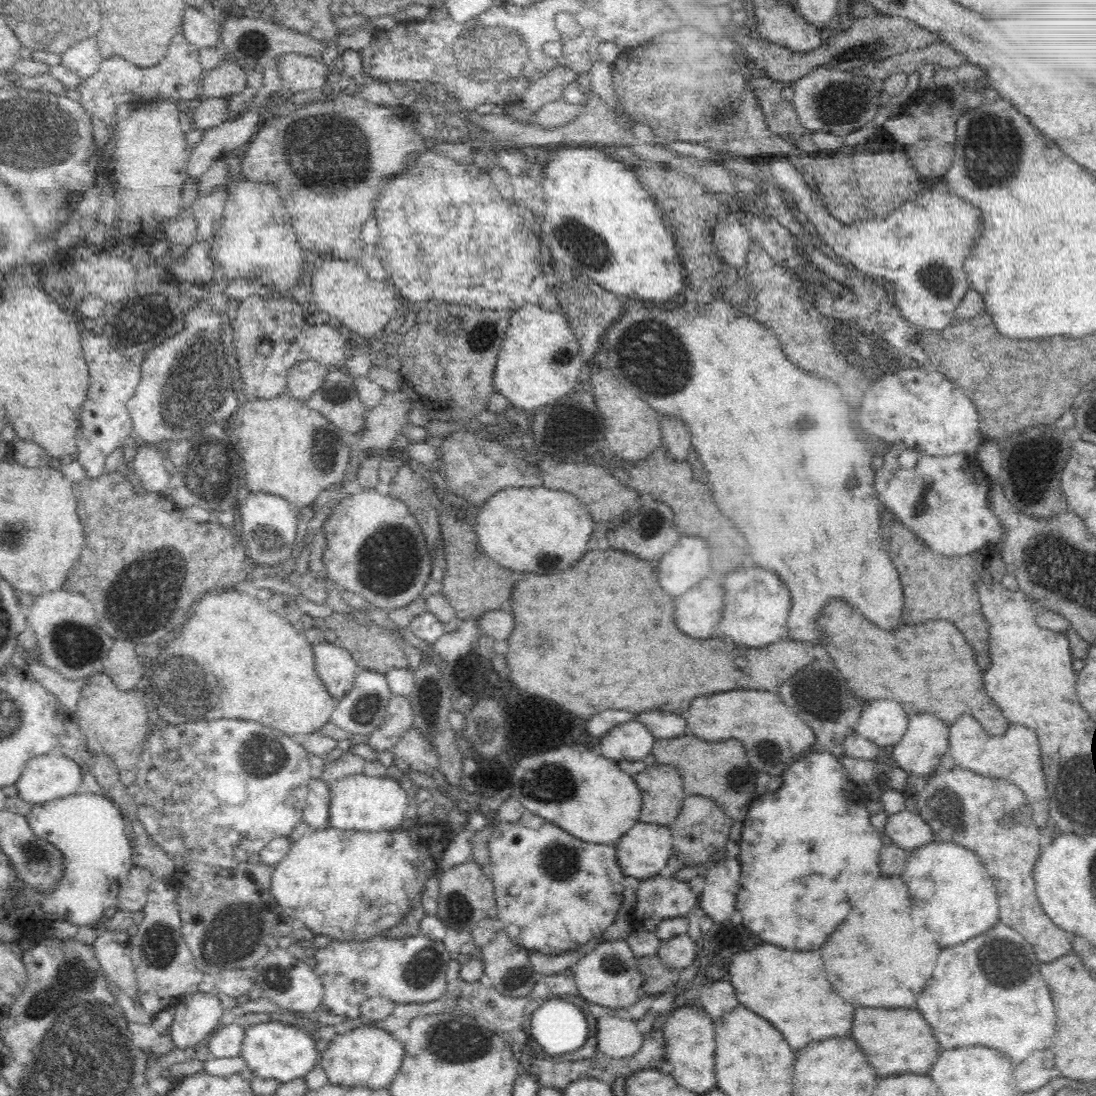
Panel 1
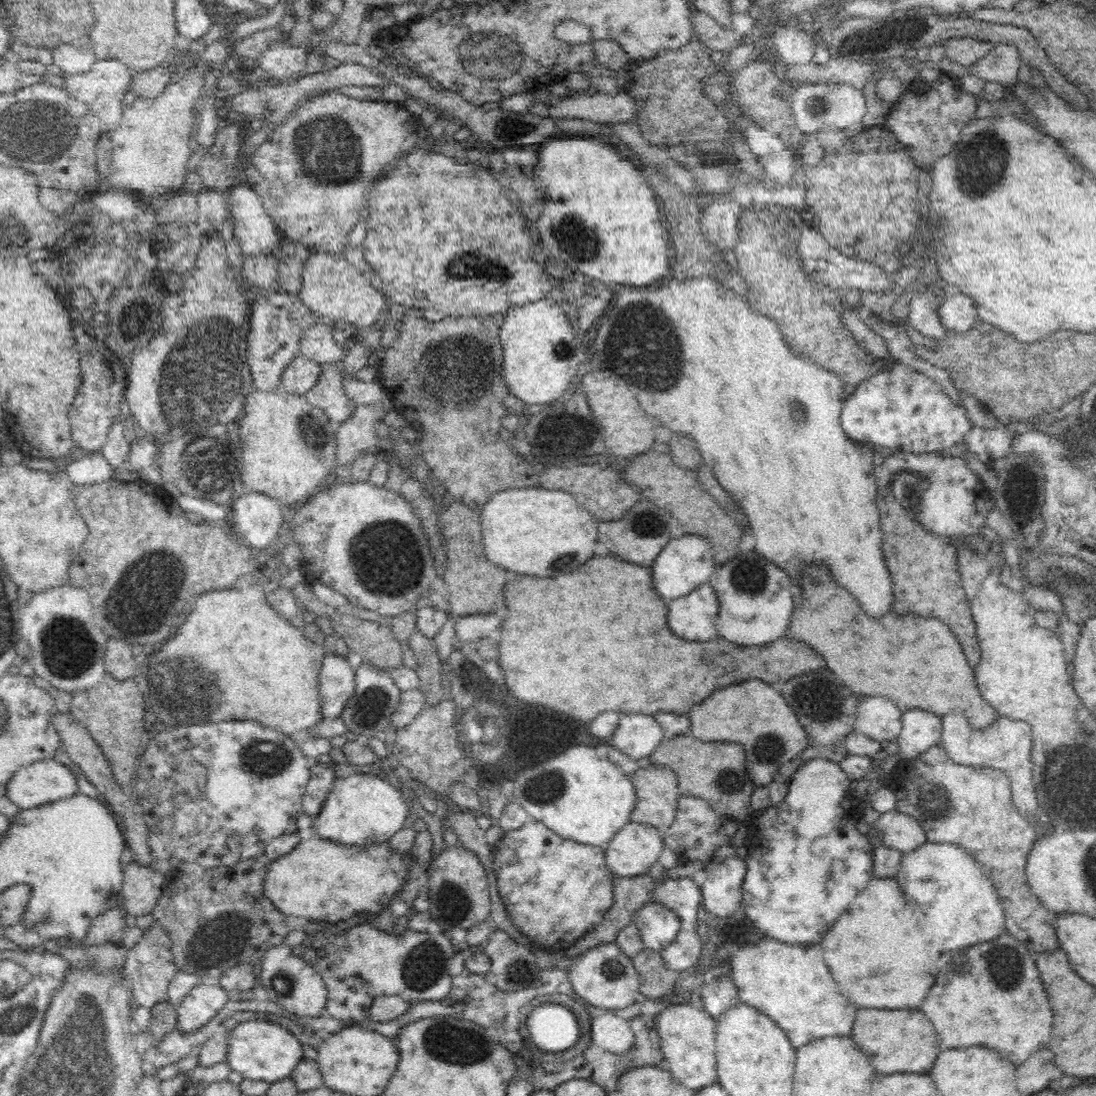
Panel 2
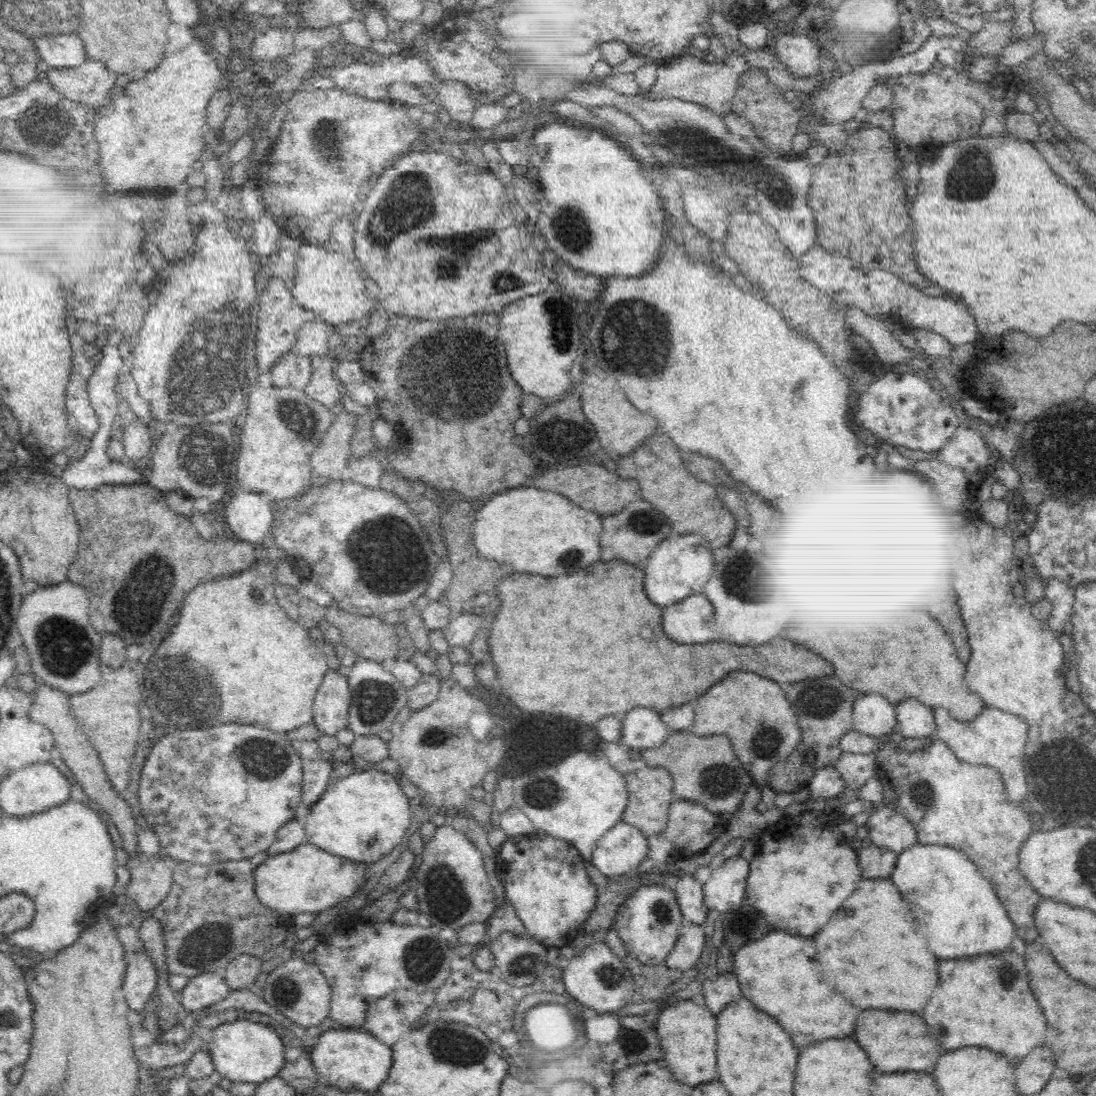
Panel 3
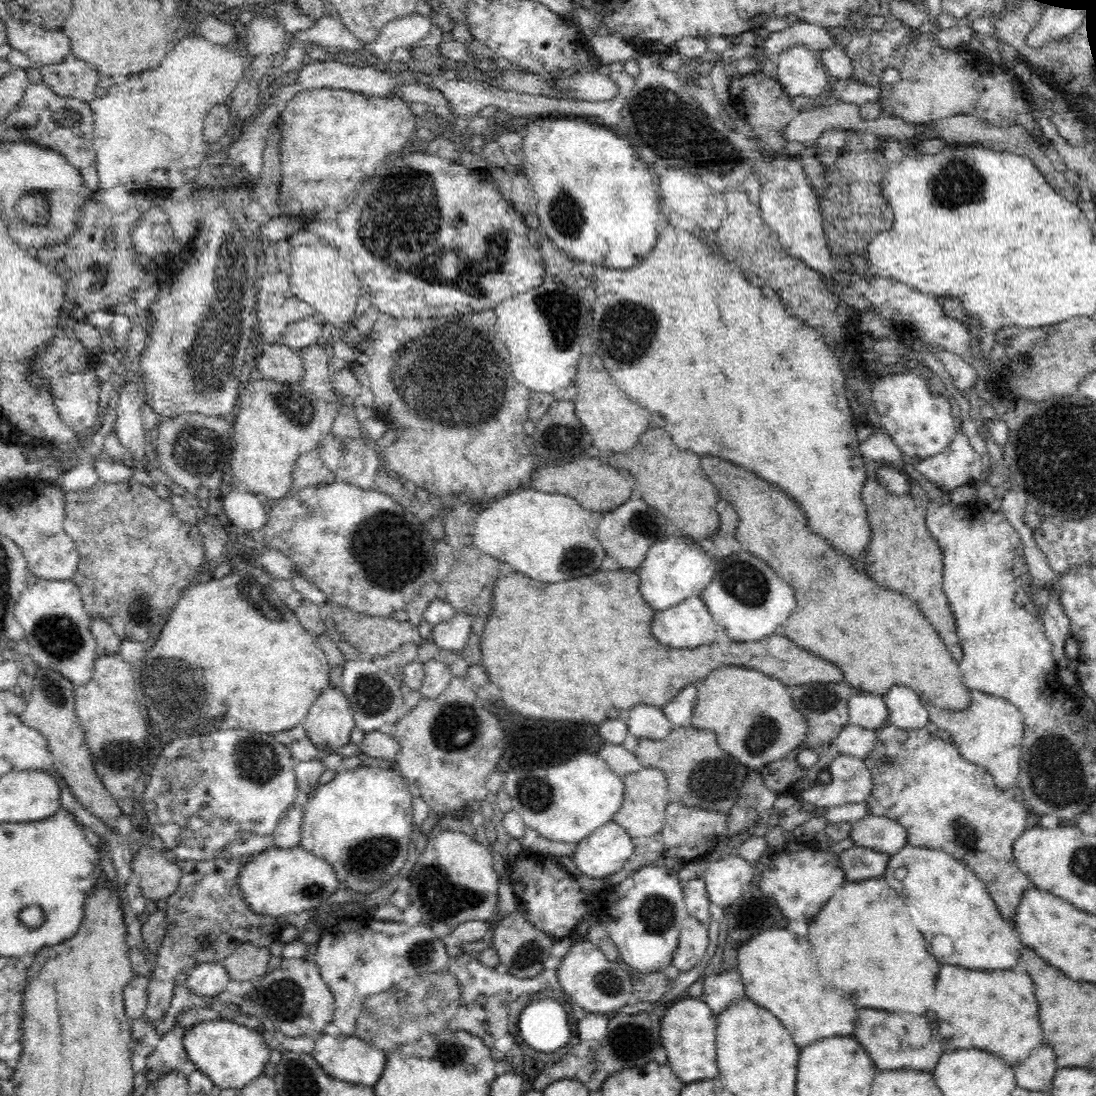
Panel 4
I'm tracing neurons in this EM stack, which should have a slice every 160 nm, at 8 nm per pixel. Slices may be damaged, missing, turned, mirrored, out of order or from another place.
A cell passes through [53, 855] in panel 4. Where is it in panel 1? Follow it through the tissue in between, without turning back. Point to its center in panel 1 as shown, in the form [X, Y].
[98, 858]

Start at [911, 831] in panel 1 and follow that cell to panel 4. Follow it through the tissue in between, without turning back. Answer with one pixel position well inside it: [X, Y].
[882, 834]

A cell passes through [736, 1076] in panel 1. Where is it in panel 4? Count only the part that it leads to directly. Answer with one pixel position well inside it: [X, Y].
[757, 1057]

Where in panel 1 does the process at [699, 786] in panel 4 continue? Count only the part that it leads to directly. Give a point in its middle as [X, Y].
[719, 771]

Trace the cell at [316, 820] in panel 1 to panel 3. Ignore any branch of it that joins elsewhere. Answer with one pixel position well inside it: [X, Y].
[317, 773]

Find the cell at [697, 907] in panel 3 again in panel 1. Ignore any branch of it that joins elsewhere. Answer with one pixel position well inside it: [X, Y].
[658, 899]

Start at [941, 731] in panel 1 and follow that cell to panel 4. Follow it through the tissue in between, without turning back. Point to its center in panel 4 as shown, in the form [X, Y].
[905, 711]

